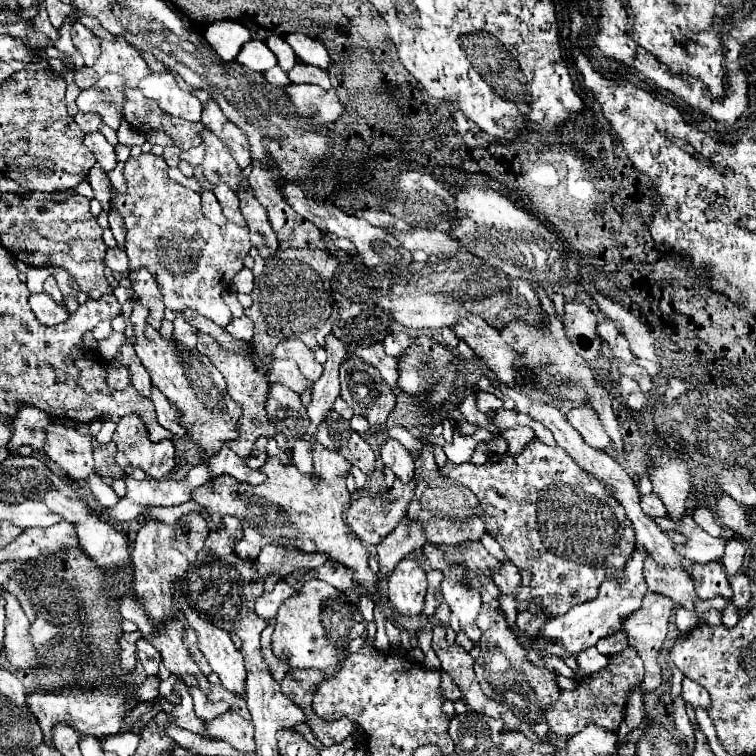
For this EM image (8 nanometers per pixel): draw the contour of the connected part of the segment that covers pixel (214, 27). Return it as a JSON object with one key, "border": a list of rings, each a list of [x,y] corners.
{"border":[[[219,20],[211,22],[205,28],[203,36],[225,62],[231,62],[235,60],[243,44],[251,40],[251,30],[237,20]]]}

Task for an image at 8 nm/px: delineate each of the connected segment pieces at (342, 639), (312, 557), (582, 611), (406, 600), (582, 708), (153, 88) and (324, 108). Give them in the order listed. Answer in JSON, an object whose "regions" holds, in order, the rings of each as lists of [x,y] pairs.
{"regions":[[[[321,580],[305,582],[291,600],[283,602],[275,620],[271,640],[273,654],[287,662],[289,672],[297,668],[315,668],[327,676],[333,676],[339,670],[339,662],[343,660],[351,640],[359,638],[365,630],[365,620],[357,606],[349,602],[341,590]]],[[[265,546],[255,560],[257,572],[265,582],[265,592],[271,592],[275,582],[283,580],[285,574],[295,572],[295,570],[311,570],[319,568],[321,564],[327,562],[327,556],[323,554],[305,554],[299,550],[283,548],[283,546]]],[[[635,550],[631,560],[627,562],[627,568],[625,568],[621,578],[605,580],[599,586],[599,596],[597,598],[593,598],[591,602],[583,602],[583,604],[573,606],[563,616],[555,616],[553,620],[549,620],[541,628],[541,634],[545,638],[559,640],[567,648],[567,654],[577,654],[577,652],[581,652],[581,650],[585,650],[589,646],[595,646],[595,642],[599,638],[621,630],[621,620],[627,618],[627,614],[633,614],[635,610],[641,608],[643,596],[649,590],[647,584],[645,584],[645,578],[643,578],[645,560],[647,560],[647,550]]],[[[403,558],[387,578],[387,596],[393,606],[407,616],[417,616],[423,610],[427,590],[425,572],[413,558]]],[[[627,648],[627,650],[611,656],[611,664],[607,668],[595,672],[591,682],[579,684],[579,688],[575,688],[575,690],[559,692],[559,700],[555,704],[551,704],[551,708],[547,710],[547,722],[549,722],[551,732],[555,732],[557,736],[575,736],[589,722],[595,722],[597,726],[611,730],[611,732],[617,730],[623,720],[627,694],[629,694],[631,686],[641,682],[641,678],[643,678],[643,662],[633,648]]],[[[151,72],[139,82],[139,90],[145,98],[155,100],[159,108],[171,116],[189,122],[201,120],[201,102],[191,92],[183,92],[171,72]]],[[[289,84],[285,86],[285,92],[301,116],[311,116],[317,122],[335,122],[343,114],[335,88],[323,90],[315,84]]]]}

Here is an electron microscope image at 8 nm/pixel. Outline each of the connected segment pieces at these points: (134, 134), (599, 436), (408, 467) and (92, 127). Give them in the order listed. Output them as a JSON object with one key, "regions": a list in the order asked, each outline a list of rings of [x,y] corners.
{"regions":[[[[121,120],[121,126],[117,130],[117,138],[119,138],[121,144],[129,144],[129,146],[133,146],[133,144],[141,146],[145,142],[145,134],[137,132],[135,128],[131,128],[125,120]]],[[[575,406],[567,412],[569,424],[585,438],[587,444],[593,448],[607,448],[611,444],[611,438],[607,436],[605,428],[599,422],[599,416],[591,410],[591,406]]],[[[387,438],[383,444],[381,444],[381,460],[387,468],[391,468],[395,472],[395,476],[399,480],[405,480],[409,482],[413,478],[413,456],[393,438]]],[[[78,113],[73,116],[74,121],[78,124],[79,128],[84,133],[91,133],[99,130],[99,125],[102,122],[102,118],[97,113]]]]}

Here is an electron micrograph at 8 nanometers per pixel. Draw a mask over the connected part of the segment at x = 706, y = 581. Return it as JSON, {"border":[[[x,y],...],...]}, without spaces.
{"border":[[[713,560],[709,564],[693,564],[693,580],[695,580],[695,590],[699,598],[709,600],[715,596],[725,596],[731,598],[731,584],[725,576],[721,560]]]}

